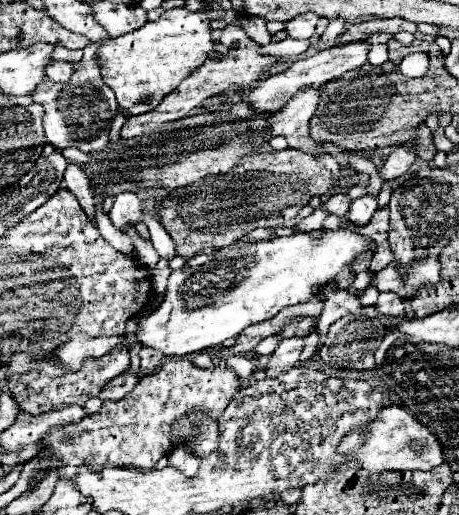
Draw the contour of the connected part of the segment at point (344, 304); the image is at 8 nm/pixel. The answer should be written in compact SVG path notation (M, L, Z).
M333 285L319 287L319 297L323 299L323 313L321 313L321 319L319 319L319 325L317 325L317 333L319 333L317 351L325 343L329 327L345 315L365 315L369 319L377 319L383 325L389 325L389 321L391 321L389 317L381 317L375 307L361 307L359 299L355 295L343 291L343 289L337 289Z

